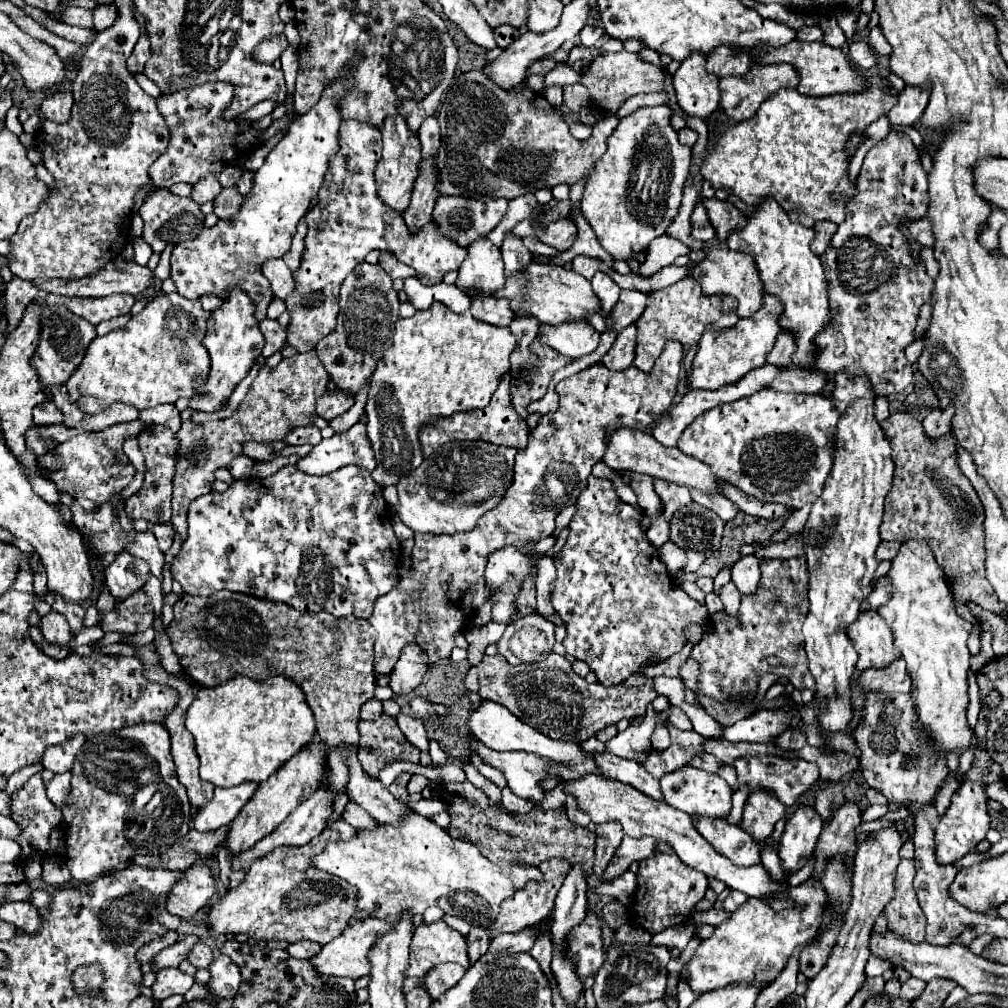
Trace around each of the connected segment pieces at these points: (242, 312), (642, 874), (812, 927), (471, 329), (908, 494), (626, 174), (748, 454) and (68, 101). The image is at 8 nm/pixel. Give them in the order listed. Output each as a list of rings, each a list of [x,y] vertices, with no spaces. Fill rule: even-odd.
[[[232,287],[226,299],[222,299],[222,305],[212,311],[212,325],[212,337],[204,339],[204,347],[212,359],[212,369],[206,385],[200,389],[200,395],[192,397],[190,409],[196,411],[216,411],[220,405],[224,405],[234,387],[248,375],[254,359],[264,347],[264,335],[260,333],[258,319],[254,317],[254,301],[240,287]]]
[[[670,847],[666,851],[658,851],[654,857],[644,859],[638,869],[638,891],[634,895],[632,903],[632,919],[646,929],[648,933],[658,933],[666,927],[678,925],[688,921],[692,907],[704,899],[704,893],[708,889],[708,879],[702,875],[702,871],[694,871],[686,863],[674,855]]]
[[[808,879],[804,881],[802,885],[786,885],[784,887],[784,897],[782,893],[778,893],[776,897],[778,899],[784,899],[788,903],[786,909],[772,909],[768,905],[766,899],[748,899],[738,911],[732,913],[732,917],[724,923],[720,923],[714,931],[714,935],[706,941],[700,943],[696,955],[692,957],[692,961],[686,965],[690,977],[688,977],[688,983],[690,987],[696,991],[696,993],[706,993],[706,991],[712,991],[712,989],[722,989],[730,983],[736,983],[736,981],[762,981],[762,983],[772,983],[780,971],[784,969],[784,965],[788,963],[792,951],[798,947],[798,945],[808,945],[814,935],[818,933],[818,927],[822,923],[822,911],[826,909],[826,891],[822,887],[820,881],[816,879]]]
[[[432,303],[428,311],[416,311],[414,317],[398,319],[392,345],[370,379],[366,403],[368,437],[372,441],[378,461],[376,469],[372,471],[374,481],[382,487],[396,485],[402,477],[410,475],[410,471],[414,471],[422,463],[418,431],[422,425],[430,423],[430,419],[438,415],[448,417],[464,409],[486,407],[498,387],[500,375],[510,371],[510,353],[514,351],[514,347],[516,339],[508,327],[494,327],[490,323],[482,323],[474,319],[468,311],[454,313],[444,303]]]
[[[894,413],[880,425],[892,443],[892,461],[896,465],[892,489],[884,503],[884,523],[880,525],[882,541],[902,543],[908,539],[926,539],[932,547],[940,547],[940,567],[952,585],[954,599],[960,603],[974,601],[1000,615],[1004,605],[996,599],[986,579],[982,503],[958,467],[952,433],[930,441],[922,425],[908,413]]]
[[[642,107],[620,119],[618,127],[608,139],[606,153],[596,161],[596,167],[588,175],[582,195],[582,215],[594,229],[600,245],[616,261],[634,261],[652,239],[666,233],[680,211],[682,189],[690,167],[690,147],[678,143],[678,133],[670,127],[670,115],[672,111],[668,107]]]
[[[762,389],[746,399],[738,399],[728,405],[718,405],[702,413],[690,427],[680,435],[678,447],[706,465],[712,467],[716,477],[726,479],[748,495],[754,495],[766,503],[782,503],[792,509],[800,509],[806,503],[814,503],[822,495],[826,477],[832,471],[832,445],[836,437],[836,423],[842,417],[846,403],[838,403],[834,397],[804,395],[804,393],[782,393],[774,389]]]
[[[54,93],[42,101],[40,109],[48,121],[52,123],[68,123],[70,121],[70,111],[72,111],[72,93]]]

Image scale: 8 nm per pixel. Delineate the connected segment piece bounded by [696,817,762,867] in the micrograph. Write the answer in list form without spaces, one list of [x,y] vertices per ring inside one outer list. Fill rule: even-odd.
[[[700,817],[696,829],[716,851],[722,851],[722,855],[732,859],[732,863],[738,863],[740,867],[762,863],[758,843],[754,843],[754,839],[750,839],[750,835],[746,835],[738,825],[730,825],[722,819]]]

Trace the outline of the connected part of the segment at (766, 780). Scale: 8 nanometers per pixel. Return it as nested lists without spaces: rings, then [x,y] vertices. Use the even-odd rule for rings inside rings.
[[[746,755],[746,757],[738,757],[734,761],[734,767],[738,771],[738,787],[742,783],[748,783],[750,791],[754,791],[758,787],[764,787],[764,789],[772,791],[788,807],[794,805],[796,799],[802,793],[812,789],[818,783],[818,777],[820,777],[818,765],[810,763],[810,761],[804,761],[804,759],[784,761],[784,759],[778,759],[778,757],[752,757],[752,755]]]

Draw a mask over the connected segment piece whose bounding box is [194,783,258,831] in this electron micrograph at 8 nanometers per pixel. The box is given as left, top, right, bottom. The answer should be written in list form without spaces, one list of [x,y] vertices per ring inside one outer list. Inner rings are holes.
[[[242,783],[230,789],[216,789],[214,799],[206,807],[198,809],[194,827],[198,831],[212,831],[232,823],[234,817],[240,813],[240,809],[252,799],[256,789],[258,783]]]

